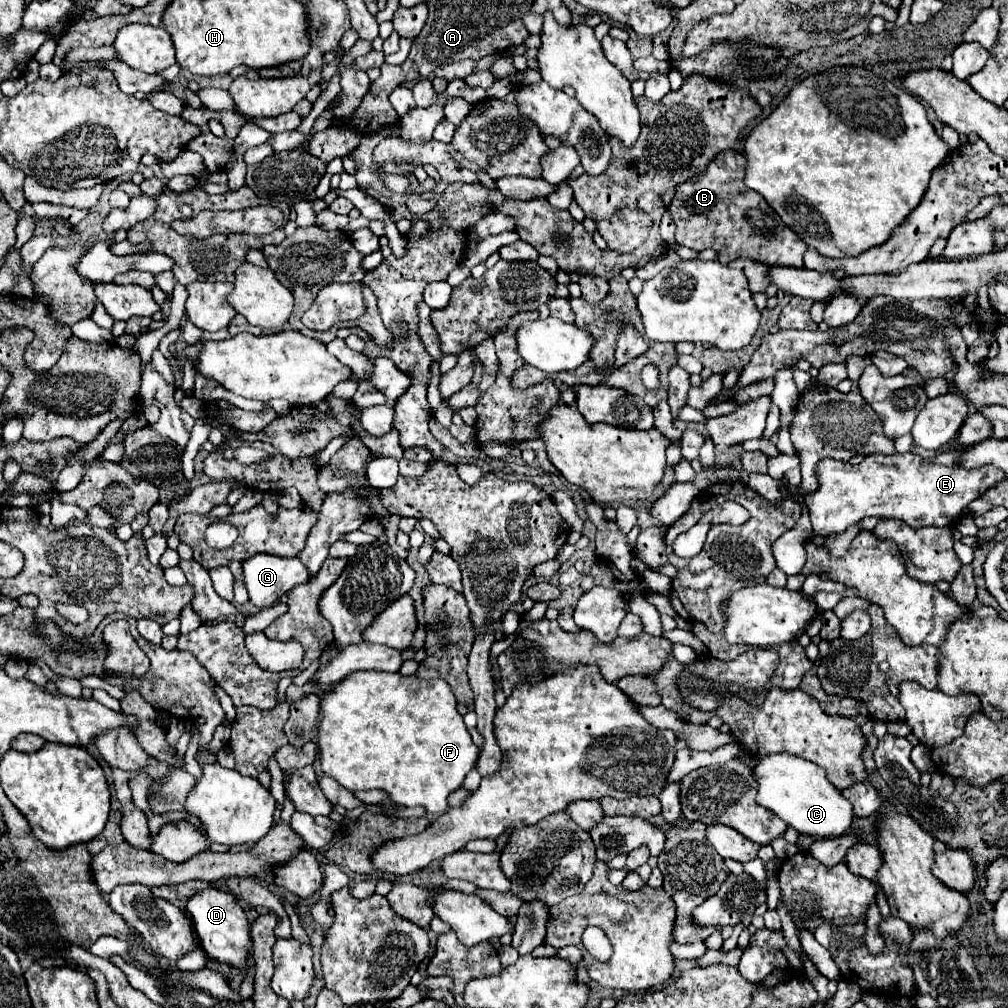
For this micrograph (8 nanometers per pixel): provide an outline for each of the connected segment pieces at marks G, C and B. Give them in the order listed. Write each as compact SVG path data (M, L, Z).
M259 553L243 561L243 573L249 601L261 609L275 605L293 587L311 581L311 573L299 557L277 557L269 553Z
M767 755L763 759L757 759L755 777L761 785L757 793L759 805L771 809L775 815L779 815L787 825L797 829L801 835L827 839L827 837L839 837L841 833L847 833L855 813L853 805L843 797L843 793L827 779L825 769L819 765L789 755Z
M723 151L703 173L677 185L675 197L667 207L677 225L675 241L697 251L715 249L719 253L719 263L723 265L747 257L765 265L801 267L807 245L781 221L757 191L743 183L745 171L747 157L743 153Z

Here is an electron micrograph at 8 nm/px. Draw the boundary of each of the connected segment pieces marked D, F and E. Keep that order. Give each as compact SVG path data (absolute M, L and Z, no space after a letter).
M207 887L201 891L195 891L187 905L185 905L187 913L193 917L195 929L199 931L199 943L201 949L215 961L223 961L223 963L231 963L235 967L245 967L245 959L251 947L251 937L249 937L249 919L245 909L237 903L237 899L217 887Z
M355 671L351 675L347 675L345 679L337 681L331 685L329 691L325 691L321 695L321 721L317 725L317 747L319 747L319 761L321 767L327 775L331 775L339 785L343 785L349 791L369 791L369 789L385 789L391 799L397 805L405 805L405 807L417 807L423 805L429 813L441 813L447 809L447 795L455 789L459 789L463 785L465 775L473 769L473 763L479 759L479 749L473 745L471 735L463 723L463 717L457 711L457 701L455 695L449 687L447 681L441 679L419 679L415 675L405 677L399 671L397 673L375 673L375 671Z
M951 449L945 453L935 455L933 459L923 459L913 453L893 453L893 455L867 455L859 465L835 461L835 459L823 459L817 465L817 477L819 477L819 489L815 493L809 493L805 497L809 507L809 519L813 525L813 531L817 535L827 537L829 533L841 533L847 527L855 525L863 517L895 517L903 519L907 525L919 529L919 527L949 527L953 525L961 515L963 509L975 501L983 491L989 487L1001 483L1005 477L995 465L985 465L979 469L965 469L963 465L957 465L957 459L961 457L961 449Z

